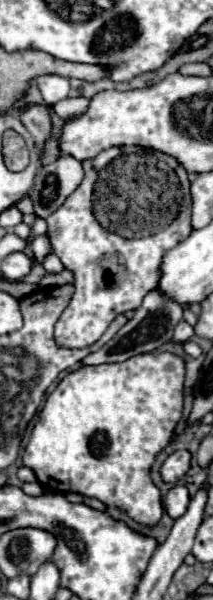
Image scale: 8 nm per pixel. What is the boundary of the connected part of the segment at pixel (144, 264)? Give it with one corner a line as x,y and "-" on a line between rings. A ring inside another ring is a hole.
141,148
139,151
142,155
122,153
114,159
118,152
116,149
105,149
93,160
83,161
84,181
64,201
64,205
46,219
46,235
52,243
52,251
60,257
64,267
72,271
76,285
68,307
54,327
54,341
64,349
94,345
116,315
138,309
142,299
158,285
158,265
162,255
186,239
192,231
188,193
190,183
182,165
170,159
170,167
178,171
176,177
176,173
164,161
150,157
150,151
143,153
-
85,173
90,177
85,177
-
178,179
182,181
182,191
-
90,197
94,201
94,213
-
102,257
114,261
118,269
110,271
108,265
100,261

